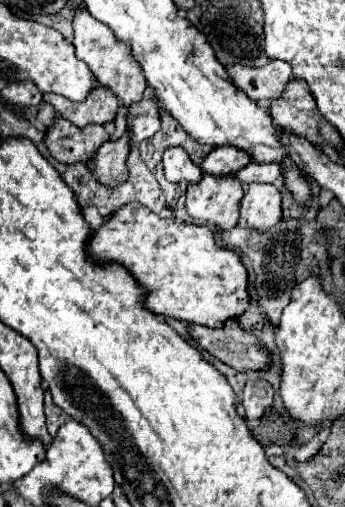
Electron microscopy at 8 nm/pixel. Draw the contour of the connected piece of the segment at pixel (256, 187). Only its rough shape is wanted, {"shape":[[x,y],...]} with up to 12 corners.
{"shape":[[274,184],[244,186],[240,216],[250,230],[280,222]]}

